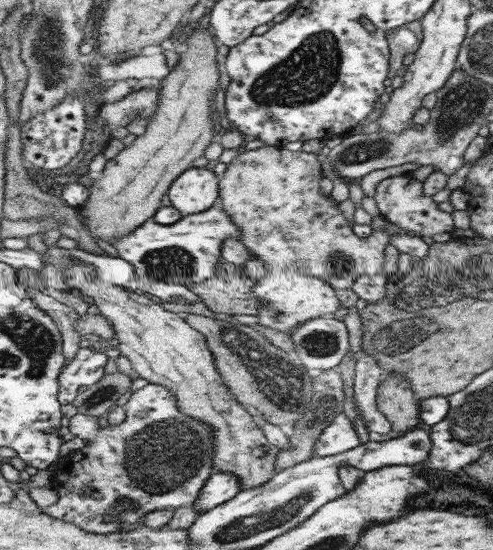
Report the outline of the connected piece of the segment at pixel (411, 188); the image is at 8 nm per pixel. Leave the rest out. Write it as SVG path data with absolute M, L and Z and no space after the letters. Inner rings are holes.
M412 174L397 175L387 177L375 186L374 200L379 216L387 222L395 224L400 230L409 230L419 236L432 237L433 234L440 232L450 233L453 229L453 219L450 213L440 211L436 207L437 203L430 197L422 195L422 183L416 181Z

